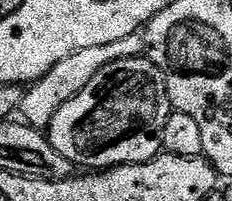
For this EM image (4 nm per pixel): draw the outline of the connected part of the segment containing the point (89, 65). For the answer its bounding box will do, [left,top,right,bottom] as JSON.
[22,33,148,131]

